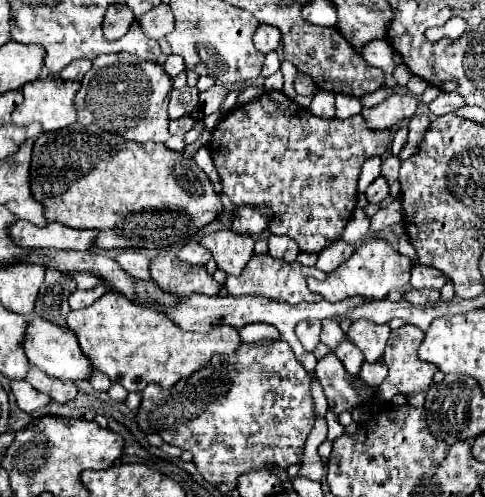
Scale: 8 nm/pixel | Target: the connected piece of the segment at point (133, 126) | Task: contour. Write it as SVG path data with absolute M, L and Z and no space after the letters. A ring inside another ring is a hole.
M128 52L104 54L92 62L92 70L84 74L82 88L76 94L76 110L80 124L98 124L104 132L120 134L134 142L166 142L168 140L168 98L172 78L156 62L140 60Z

